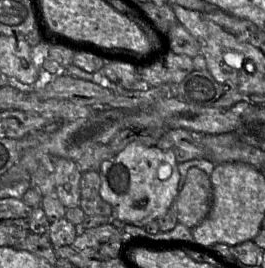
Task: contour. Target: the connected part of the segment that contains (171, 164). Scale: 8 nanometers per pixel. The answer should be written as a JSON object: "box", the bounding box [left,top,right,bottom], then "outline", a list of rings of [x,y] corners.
{"box":[99,142,180,228],"outline":[[[131,142],[102,162],[99,169],[100,195],[110,204],[118,220],[143,228],[172,207],[180,180],[177,164],[172,150]]]}

